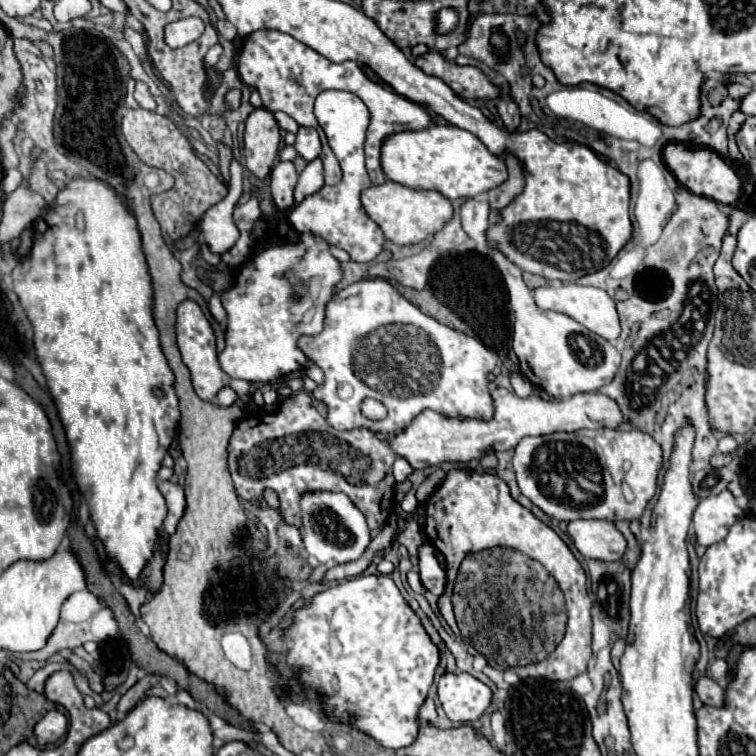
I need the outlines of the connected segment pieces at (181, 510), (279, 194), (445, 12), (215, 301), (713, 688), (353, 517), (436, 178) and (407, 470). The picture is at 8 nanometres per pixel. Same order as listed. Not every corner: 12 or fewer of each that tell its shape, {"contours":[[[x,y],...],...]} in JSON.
{"contours":[[[159,482],[167,500],[169,514],[163,522],[167,534],[173,534],[185,514],[183,486]],[[279,160],[271,170],[271,194],[281,212],[293,204],[297,170]],[[441,8],[435,16],[437,34],[449,34],[459,24],[455,8]],[[217,294],[209,300],[209,310],[219,324],[225,320],[225,308]],[[699,678],[695,692],[707,706],[725,706],[725,690]],[[343,492],[299,500],[301,538],[319,562],[357,560],[371,542]],[[451,124],[381,144],[385,176],[449,200],[507,180],[507,166]],[[397,456],[393,465],[395,482],[403,482],[413,472],[411,464]]]}

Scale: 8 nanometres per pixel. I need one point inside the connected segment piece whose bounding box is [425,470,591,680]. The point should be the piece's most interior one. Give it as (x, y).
(471, 511)

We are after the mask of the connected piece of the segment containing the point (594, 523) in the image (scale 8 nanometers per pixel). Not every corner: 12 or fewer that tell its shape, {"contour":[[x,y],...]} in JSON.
{"contour":[[573,520],[567,534],[585,558],[613,562],[627,548],[607,520]]}

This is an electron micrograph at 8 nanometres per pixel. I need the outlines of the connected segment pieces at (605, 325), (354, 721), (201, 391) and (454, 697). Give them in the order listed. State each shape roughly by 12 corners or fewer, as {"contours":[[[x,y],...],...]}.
{"contours":[[[541,286],[541,310],[571,316],[613,342],[621,334],[613,298],[595,286]],[[391,576],[295,612],[331,722],[413,744],[439,650]],[[197,302],[177,308],[177,342],[197,396],[213,402],[225,386],[237,398],[249,382],[225,374],[215,334]],[[445,672],[437,694],[455,724],[479,720],[493,692],[467,672]]]}

